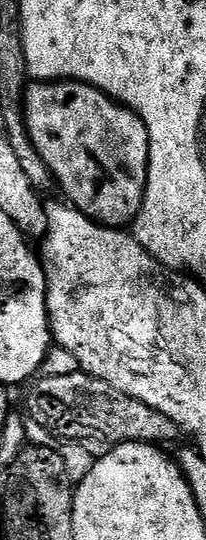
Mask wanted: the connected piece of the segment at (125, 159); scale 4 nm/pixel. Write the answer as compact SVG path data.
M32 81L29 82L28 90L24 92L24 124L28 126L30 141L34 141L34 149L38 149L38 157L42 157L42 161L46 161L46 165L52 170L55 186L64 190L63 198L71 206L77 207L87 219L92 219L95 223L103 223L105 227L124 229L135 224L136 215L144 204L144 190L148 184L148 134L146 125L129 107L117 103L115 99L111 99L106 93L102 93L97 87L92 87L88 83Z

